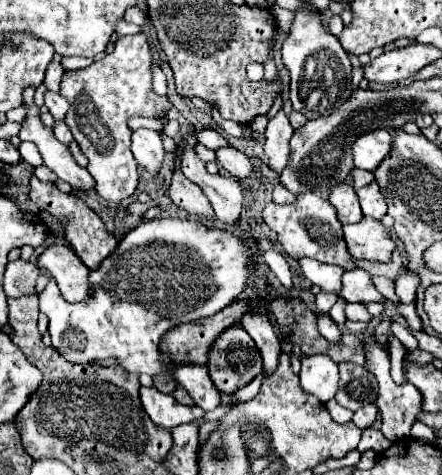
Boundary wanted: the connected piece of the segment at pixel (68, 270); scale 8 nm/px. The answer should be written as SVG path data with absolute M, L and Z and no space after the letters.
M53 243L45 247L45 251L37 257L37 265L41 265L41 269L57 281L65 301L83 301L89 293L89 269L69 245Z

